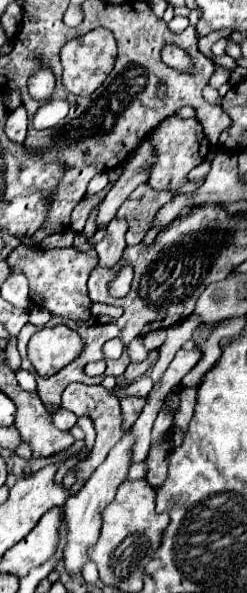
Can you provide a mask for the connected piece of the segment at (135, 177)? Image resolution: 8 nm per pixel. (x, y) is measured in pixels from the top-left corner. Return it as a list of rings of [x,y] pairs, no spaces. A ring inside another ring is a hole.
[[[142,143],[134,155],[124,163],[124,175],[114,183],[104,201],[96,209],[96,225],[106,225],[116,215],[120,205],[128,199],[128,195],[148,179],[148,167],[152,165],[152,147],[150,143]]]

